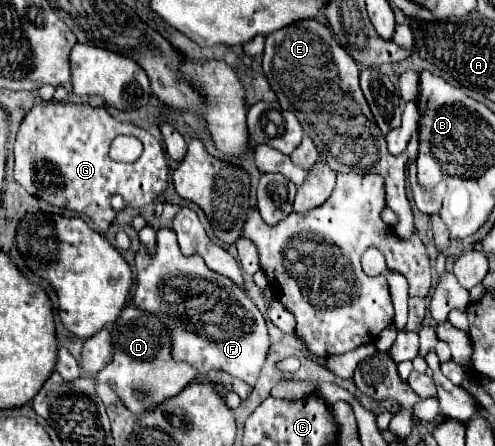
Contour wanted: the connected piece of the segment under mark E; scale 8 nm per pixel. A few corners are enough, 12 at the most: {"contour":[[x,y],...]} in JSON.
{"contour":[[329,29],[267,35],[263,71],[333,171],[385,179],[393,231],[413,237],[405,169]]}

